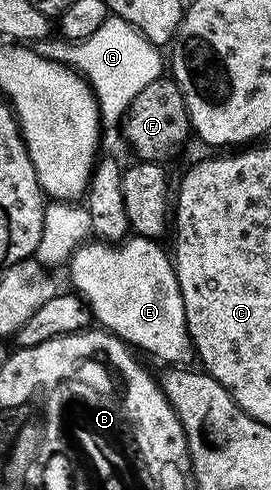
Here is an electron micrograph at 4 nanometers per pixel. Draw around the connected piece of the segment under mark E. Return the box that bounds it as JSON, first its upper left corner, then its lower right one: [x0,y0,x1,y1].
[68,237,192,364]

